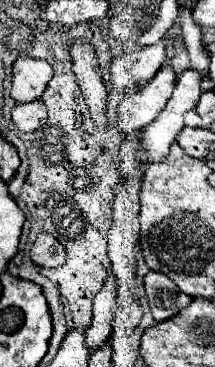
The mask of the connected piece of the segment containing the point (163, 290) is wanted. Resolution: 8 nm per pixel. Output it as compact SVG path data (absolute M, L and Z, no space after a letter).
M150 271L144 277L144 289L148 295L150 311L152 311L156 321L168 321L170 317L178 315L180 309L184 309L192 303L192 299L186 293L182 293L174 285L174 281L170 281L162 273Z

